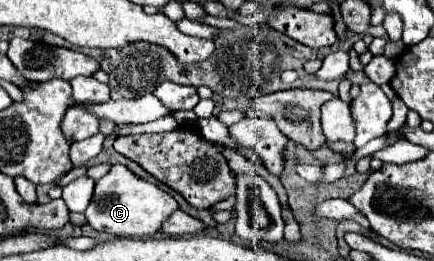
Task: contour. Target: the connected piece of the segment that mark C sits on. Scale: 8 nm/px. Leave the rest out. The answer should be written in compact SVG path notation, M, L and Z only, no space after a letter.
M114 164L112 170L96 182L92 204L86 208L86 220L94 230L108 232L122 238L150 238L162 230L164 222L176 212L180 204L162 188L132 174L126 166Z

